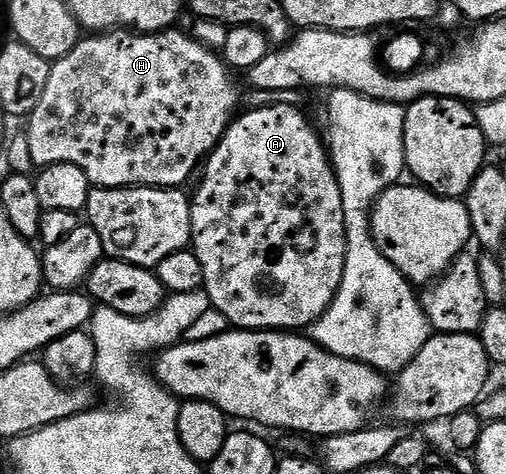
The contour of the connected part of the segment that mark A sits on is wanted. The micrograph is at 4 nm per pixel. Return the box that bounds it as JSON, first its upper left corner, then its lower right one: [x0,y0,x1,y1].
[189,105,347,330]

